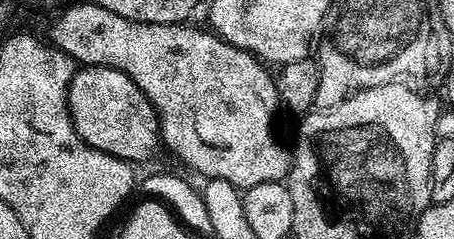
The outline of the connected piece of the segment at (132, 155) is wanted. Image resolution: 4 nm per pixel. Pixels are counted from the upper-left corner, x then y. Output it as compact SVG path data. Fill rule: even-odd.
M80 66L67 89L67 108L75 131L93 149L101 149L118 159L138 165L161 143L159 117L155 106L124 71L112 67Z

